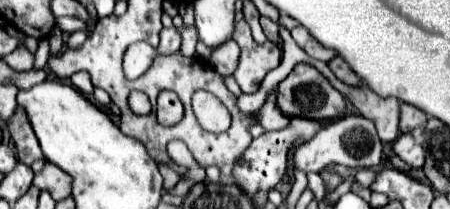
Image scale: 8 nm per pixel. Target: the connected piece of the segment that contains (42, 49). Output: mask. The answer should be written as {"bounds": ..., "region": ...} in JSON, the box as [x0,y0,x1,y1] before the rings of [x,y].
{"bounds":[34,39,50,69],"region":[[[42,39],[40,43],[38,43],[38,51],[36,51],[36,61],[34,61],[34,69],[42,69],[44,65],[46,65],[46,61],[48,61],[48,57],[50,57],[50,53],[48,53],[48,39]]]}

